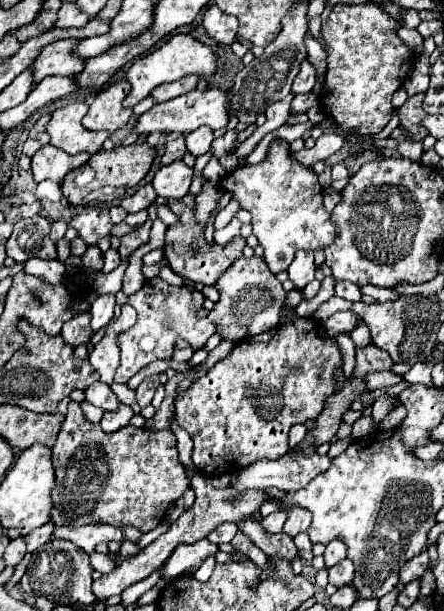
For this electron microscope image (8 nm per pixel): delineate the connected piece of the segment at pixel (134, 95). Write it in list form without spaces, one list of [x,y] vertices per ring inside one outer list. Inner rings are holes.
[[[174,34],[160,48],[156,48],[154,52],[148,52],[148,54],[134,60],[134,64],[128,70],[128,82],[130,82],[132,90],[124,98],[124,108],[134,108],[156,86],[160,86],[164,82],[174,82],[174,80],[180,80],[182,76],[188,76],[188,74],[196,74],[200,78],[202,76],[210,78],[216,72],[218,72],[218,56],[212,52],[210,46],[198,42],[190,34]]]

